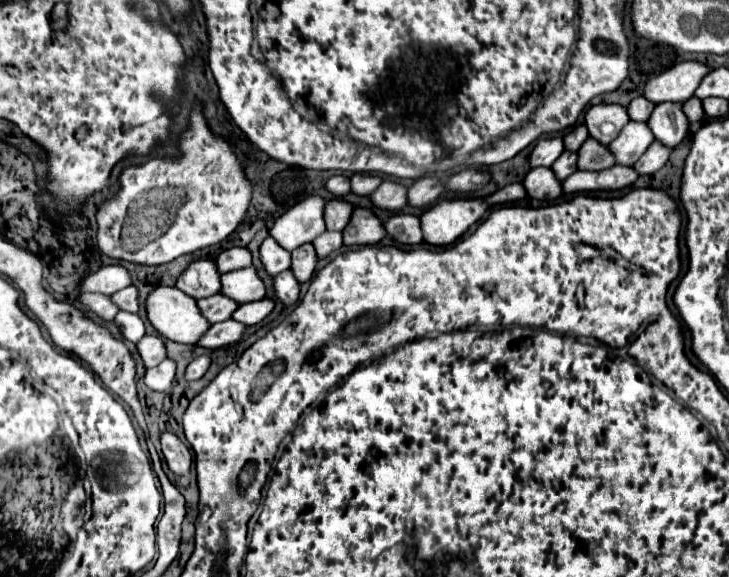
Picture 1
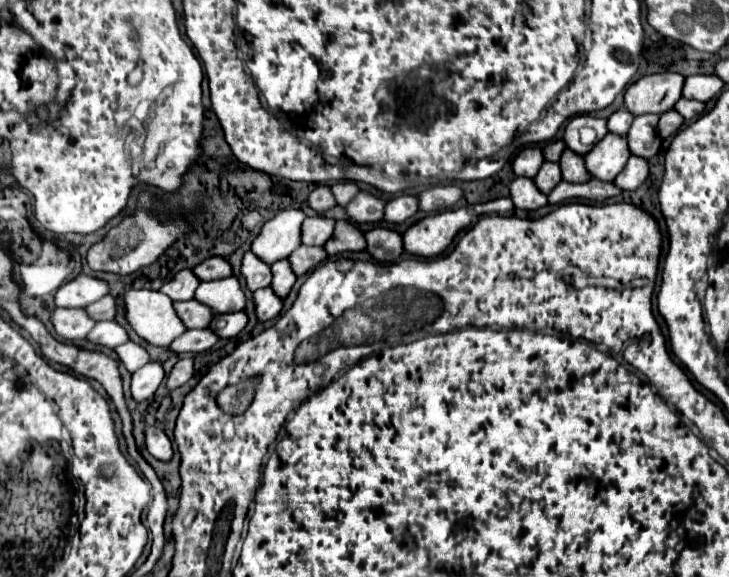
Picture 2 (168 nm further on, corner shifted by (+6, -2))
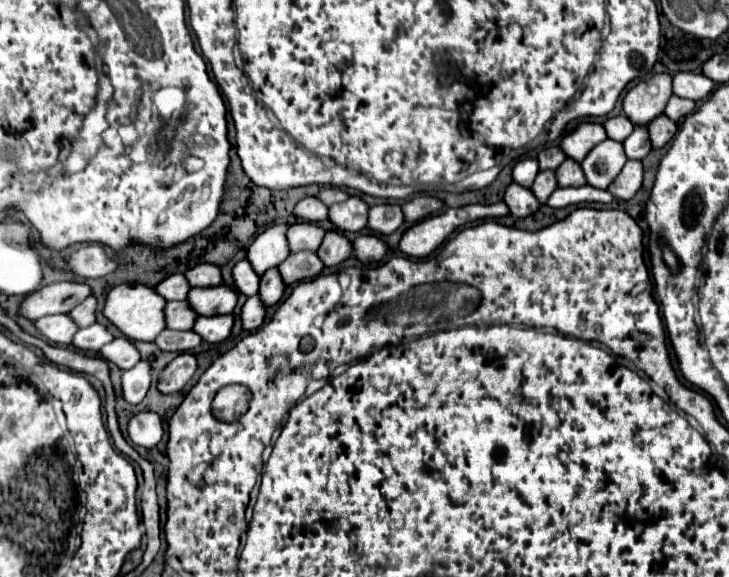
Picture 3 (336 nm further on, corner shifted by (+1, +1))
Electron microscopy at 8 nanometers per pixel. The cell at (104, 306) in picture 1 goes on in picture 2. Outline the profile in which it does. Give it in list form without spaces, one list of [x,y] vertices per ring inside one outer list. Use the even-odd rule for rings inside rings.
[[[56,308],[52,312],[52,324],[62,340],[74,342],[78,338],[84,338],[96,322],[92,322],[92,318],[88,318],[88,314],[84,314],[82,308],[72,308],[72,310]]]

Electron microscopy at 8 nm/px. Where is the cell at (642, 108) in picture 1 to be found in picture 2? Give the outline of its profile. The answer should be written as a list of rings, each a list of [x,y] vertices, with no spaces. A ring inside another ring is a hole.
[[[618,110],[608,118],[608,132],[612,134],[620,134],[626,136],[630,126],[632,126],[632,114],[628,114],[628,110]]]

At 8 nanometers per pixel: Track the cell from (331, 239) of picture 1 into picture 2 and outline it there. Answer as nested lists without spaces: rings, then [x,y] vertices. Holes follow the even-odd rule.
[[[300,246],[296,248],[290,256],[288,256],[288,262],[290,262],[290,268],[296,276],[302,276],[306,272],[310,272],[312,268],[316,268],[318,264],[322,264],[328,256],[324,254],[324,248],[322,246]]]

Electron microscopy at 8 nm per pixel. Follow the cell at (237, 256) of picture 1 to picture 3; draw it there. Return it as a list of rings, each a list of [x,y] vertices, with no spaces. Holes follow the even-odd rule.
[[[213,263],[195,265],[193,269],[189,269],[185,273],[185,277],[189,279],[191,287],[215,287],[215,285],[223,283],[221,269],[217,265],[213,265]]]

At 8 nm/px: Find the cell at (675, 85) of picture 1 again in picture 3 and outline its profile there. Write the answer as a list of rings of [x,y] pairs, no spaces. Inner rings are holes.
[[[655,73],[651,79],[631,87],[623,99],[623,113],[637,125],[649,125],[665,109],[665,103],[673,95],[673,77],[669,73]]]

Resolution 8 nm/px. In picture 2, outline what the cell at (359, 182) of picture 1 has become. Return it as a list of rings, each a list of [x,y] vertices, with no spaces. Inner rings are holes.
[[[330,182],[328,186],[330,186],[338,206],[346,206],[358,194],[358,186],[354,182]]]

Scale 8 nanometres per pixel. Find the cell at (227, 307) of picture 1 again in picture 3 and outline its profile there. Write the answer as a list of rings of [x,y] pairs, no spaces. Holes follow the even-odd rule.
[[[169,301],[165,307],[167,315],[167,329],[193,329],[193,323],[197,321],[197,313],[193,307],[189,307],[189,301]]]

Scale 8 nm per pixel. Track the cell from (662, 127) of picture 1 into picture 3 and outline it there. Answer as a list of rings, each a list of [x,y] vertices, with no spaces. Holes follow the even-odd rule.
[[[635,125],[633,133],[623,141],[627,159],[643,159],[653,147],[649,143],[649,131],[645,125]]]

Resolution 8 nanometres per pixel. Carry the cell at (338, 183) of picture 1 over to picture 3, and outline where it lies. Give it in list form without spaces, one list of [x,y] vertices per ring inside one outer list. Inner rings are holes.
[[[305,197],[303,201],[297,203],[295,215],[315,223],[315,221],[323,221],[329,217],[329,207],[325,207],[325,203],[321,203],[321,199],[317,197]]]

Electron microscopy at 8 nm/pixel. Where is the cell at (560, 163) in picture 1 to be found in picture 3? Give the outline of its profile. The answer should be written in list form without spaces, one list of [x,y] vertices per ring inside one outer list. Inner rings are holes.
[[[545,169],[545,171],[539,171],[539,175],[537,175],[531,191],[533,191],[533,195],[535,195],[541,203],[545,203],[545,201],[549,199],[549,195],[555,191],[555,187],[557,187],[555,171]]]

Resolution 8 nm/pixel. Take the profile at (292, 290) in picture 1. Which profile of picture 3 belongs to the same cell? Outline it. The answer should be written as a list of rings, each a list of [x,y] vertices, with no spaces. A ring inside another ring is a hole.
[[[253,295],[245,301],[243,311],[241,311],[241,319],[243,319],[243,329],[247,329],[247,331],[255,331],[263,325],[263,321],[265,321],[265,303],[261,303],[259,295]]]

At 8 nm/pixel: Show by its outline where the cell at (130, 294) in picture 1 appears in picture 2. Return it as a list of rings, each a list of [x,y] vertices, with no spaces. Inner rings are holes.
[[[106,294],[106,296],[102,296],[100,300],[88,304],[84,310],[86,310],[88,316],[90,316],[92,320],[96,320],[96,322],[98,322],[98,320],[112,320],[114,314],[116,314],[116,304],[114,304],[114,298],[112,298],[110,294]]]

